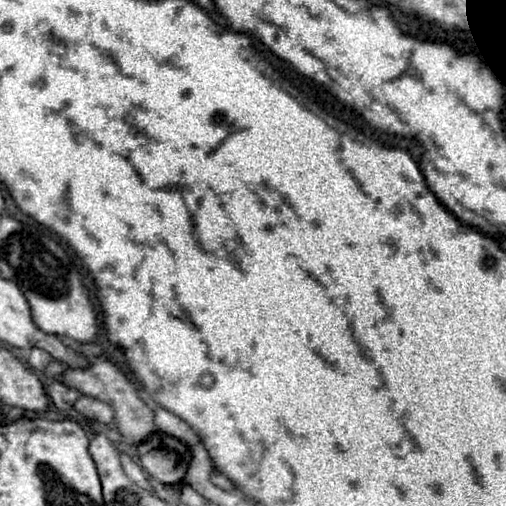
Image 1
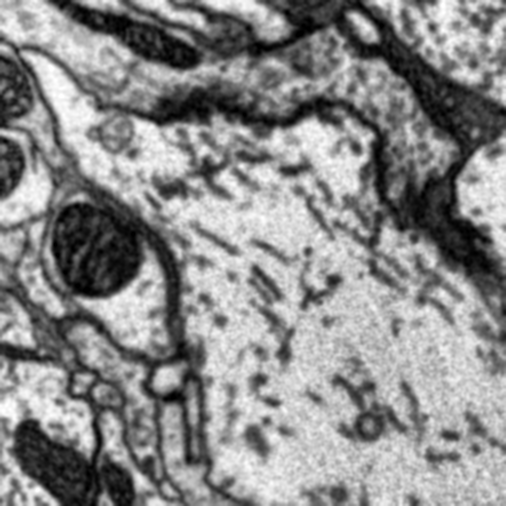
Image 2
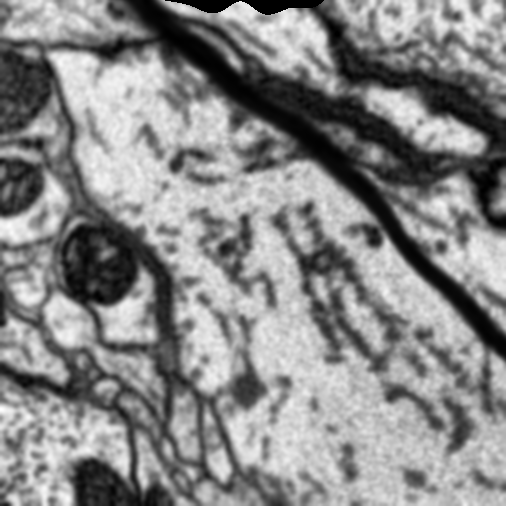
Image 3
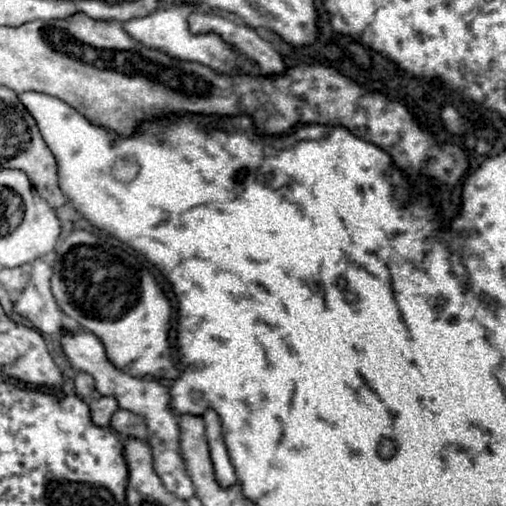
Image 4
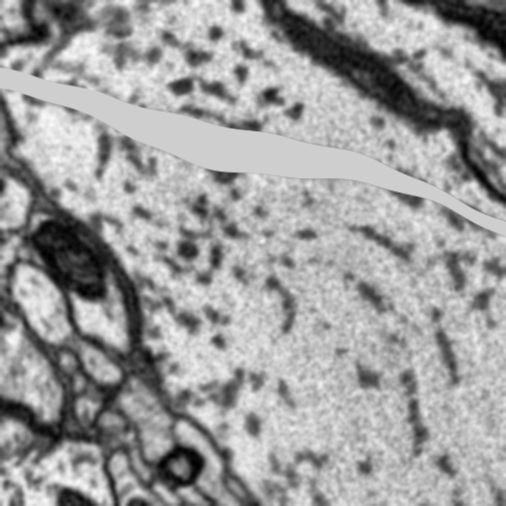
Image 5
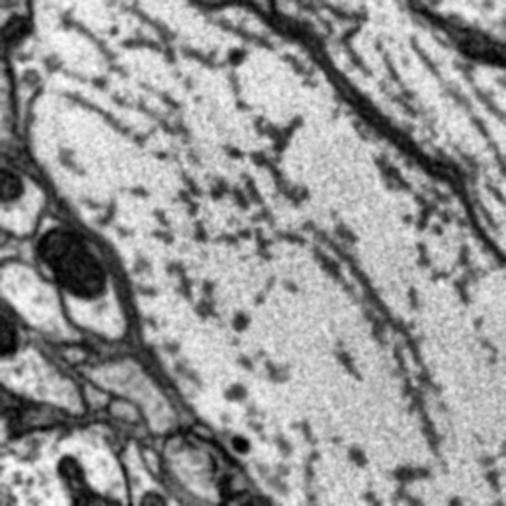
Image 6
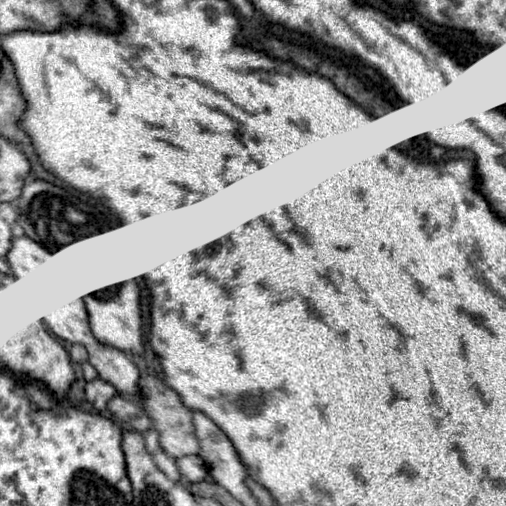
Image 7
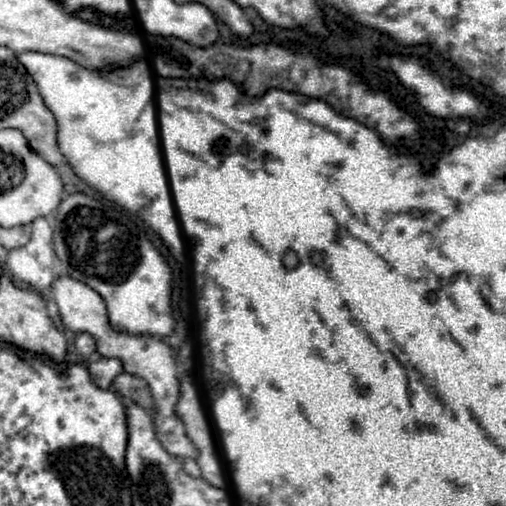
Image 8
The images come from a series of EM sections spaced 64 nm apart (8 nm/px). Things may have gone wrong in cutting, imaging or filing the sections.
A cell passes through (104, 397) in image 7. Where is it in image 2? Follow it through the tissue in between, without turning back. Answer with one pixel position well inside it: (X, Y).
(82, 380)

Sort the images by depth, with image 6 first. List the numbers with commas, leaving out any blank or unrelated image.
6, 1, 5, 7, 3, 8, 4, 2

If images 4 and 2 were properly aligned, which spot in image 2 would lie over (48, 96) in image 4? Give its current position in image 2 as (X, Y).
(42, 54)

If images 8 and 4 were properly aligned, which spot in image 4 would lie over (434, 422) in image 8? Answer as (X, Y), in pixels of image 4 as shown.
(464, 443)

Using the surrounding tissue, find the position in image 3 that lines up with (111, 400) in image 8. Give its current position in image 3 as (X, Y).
(113, 416)

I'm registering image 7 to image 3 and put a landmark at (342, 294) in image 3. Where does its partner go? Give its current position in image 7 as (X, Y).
(348, 300)

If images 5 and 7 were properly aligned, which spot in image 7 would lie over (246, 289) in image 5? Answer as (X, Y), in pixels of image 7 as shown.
(266, 291)

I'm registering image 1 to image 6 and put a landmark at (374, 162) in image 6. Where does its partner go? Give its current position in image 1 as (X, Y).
(325, 143)

